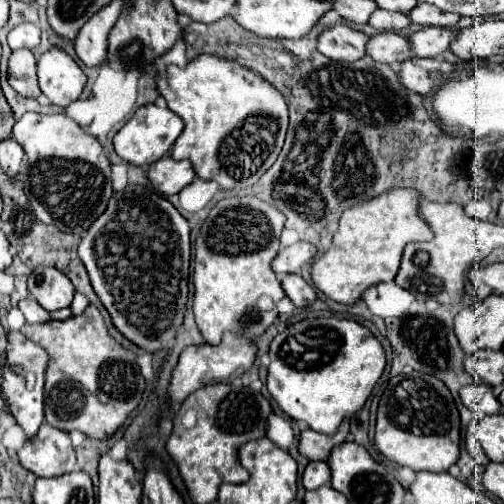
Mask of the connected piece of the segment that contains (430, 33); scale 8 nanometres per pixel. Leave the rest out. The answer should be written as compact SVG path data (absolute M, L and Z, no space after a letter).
M421 28L413 34L409 34L409 46L413 48L413 56L421 58L439 58L445 50L449 50L449 44L455 40L455 32L447 28Z

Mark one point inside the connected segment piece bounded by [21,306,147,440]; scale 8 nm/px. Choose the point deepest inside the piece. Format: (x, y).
(93, 383)

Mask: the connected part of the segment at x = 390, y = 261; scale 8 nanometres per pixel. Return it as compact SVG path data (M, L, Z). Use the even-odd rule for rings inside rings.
M405 188L383 192L375 200L361 202L343 212L339 232L333 236L329 250L311 264L311 278L329 300L355 304L363 292L379 282L391 282L399 268L399 258L407 242L431 240L431 228L419 218L419 194Z

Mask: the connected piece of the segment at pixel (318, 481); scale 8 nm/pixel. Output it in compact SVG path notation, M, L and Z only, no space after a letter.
M309 462L303 472L301 482L303 482L305 490L315 490L315 488L327 484L329 478L331 478L331 470L325 462Z

